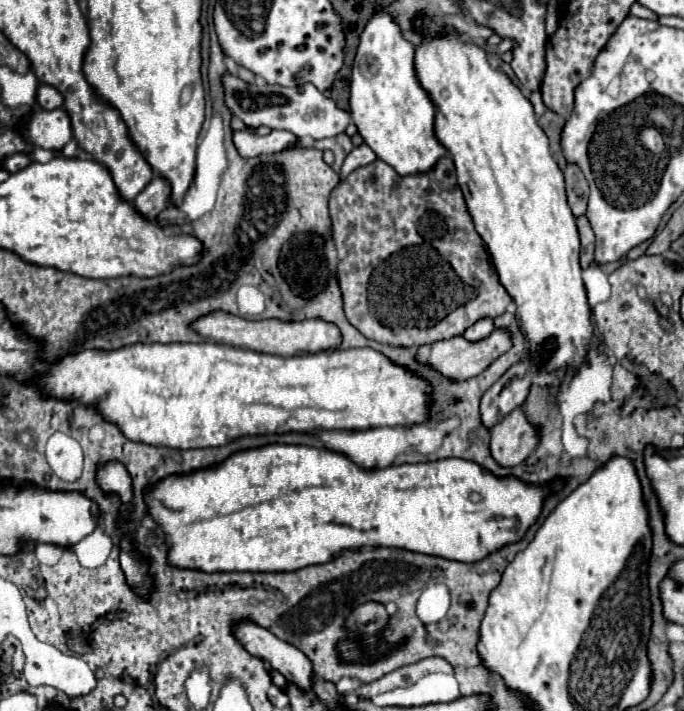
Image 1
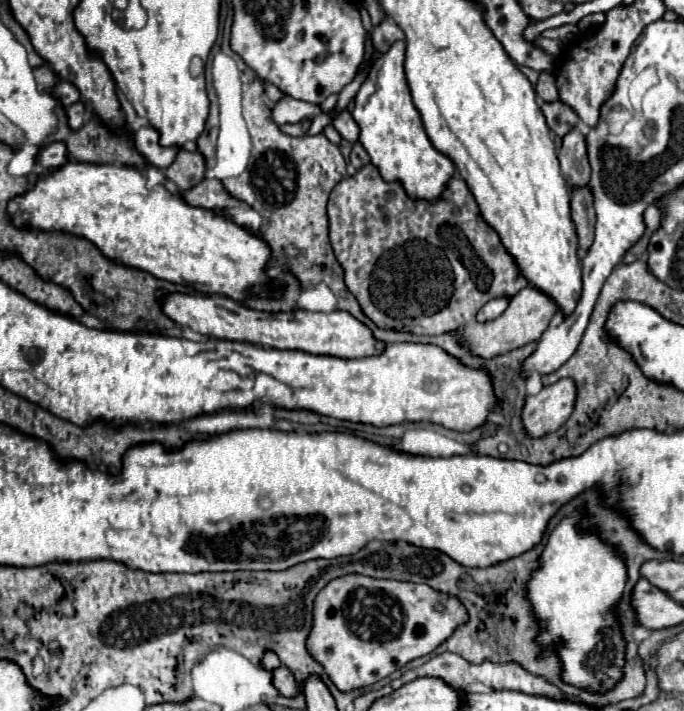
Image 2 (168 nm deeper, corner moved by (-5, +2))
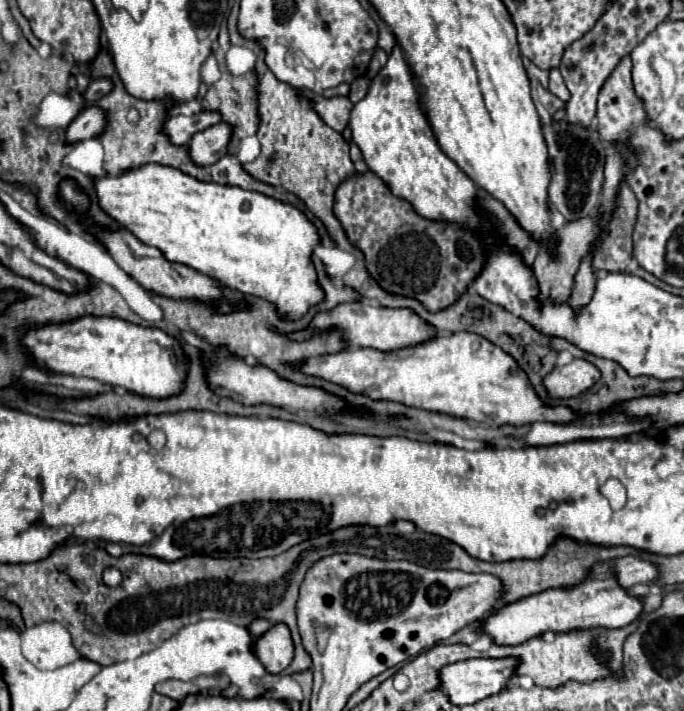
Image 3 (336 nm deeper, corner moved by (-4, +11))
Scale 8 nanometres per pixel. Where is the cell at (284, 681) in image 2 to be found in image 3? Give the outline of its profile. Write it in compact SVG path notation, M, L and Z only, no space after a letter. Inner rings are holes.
M285 624L271 626L267 634L253 642L253 648L269 674L281 674L293 660L293 642Z

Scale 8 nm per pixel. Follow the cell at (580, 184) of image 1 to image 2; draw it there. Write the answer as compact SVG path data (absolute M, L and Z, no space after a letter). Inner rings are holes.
M574 127L562 137L562 147L558 151L560 169L568 185L584 187L590 181L590 163L586 155L586 135Z

